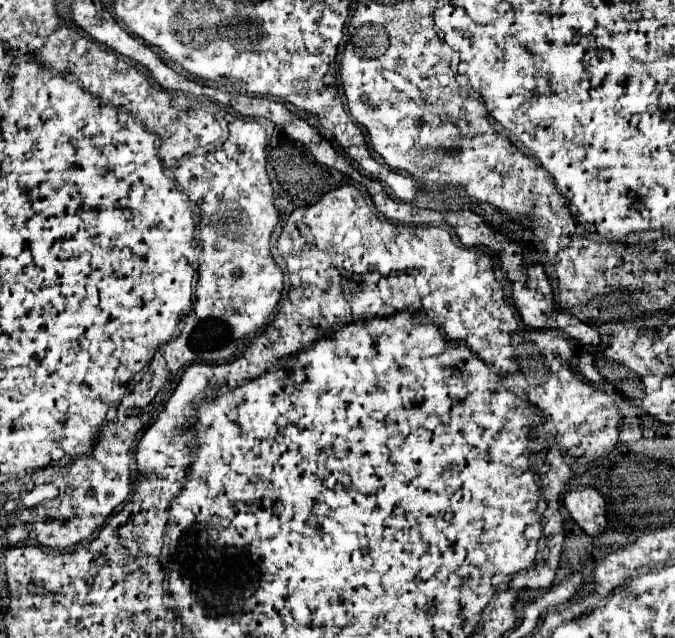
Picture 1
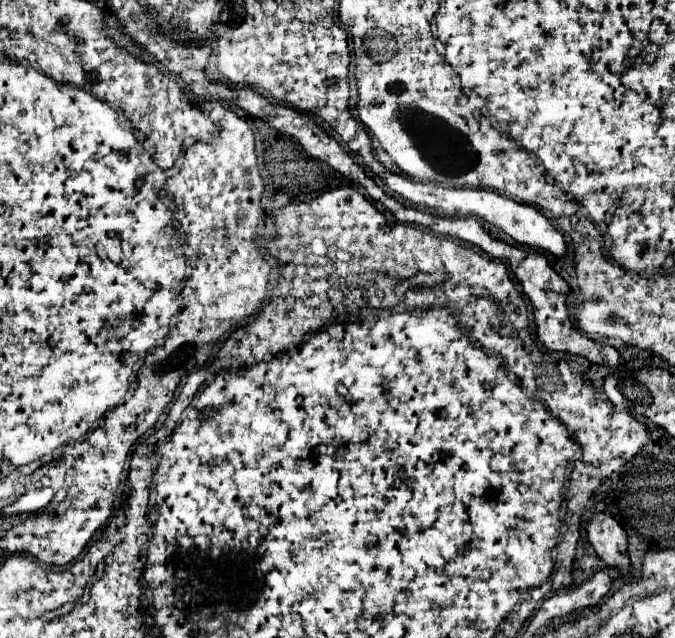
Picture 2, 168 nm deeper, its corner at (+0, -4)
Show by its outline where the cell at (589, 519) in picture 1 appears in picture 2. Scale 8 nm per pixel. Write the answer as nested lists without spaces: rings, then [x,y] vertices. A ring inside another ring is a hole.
[[[595,513],[587,521],[587,537],[597,555],[611,567],[619,567],[621,573],[629,571],[627,535],[623,527],[609,513]]]

